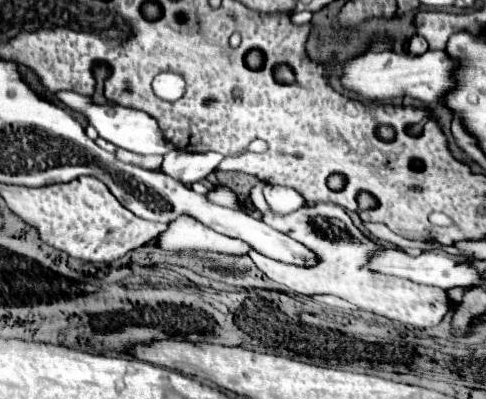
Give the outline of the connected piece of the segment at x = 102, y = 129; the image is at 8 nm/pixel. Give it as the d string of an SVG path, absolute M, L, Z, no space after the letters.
M58 90L56 92L56 98L66 104L70 110L82 114L88 124L92 124L100 138L124 148L124 150L130 150L134 154L144 154L144 156L150 156L150 154L156 154L156 156L164 156L168 154L170 150L174 150L174 146L162 136L162 130L158 126L158 120L152 118L150 114L142 112L142 110L134 110L134 108L126 108L126 106L118 106L115 103L96 104L90 96L84 96L84 94L78 94L74 90Z

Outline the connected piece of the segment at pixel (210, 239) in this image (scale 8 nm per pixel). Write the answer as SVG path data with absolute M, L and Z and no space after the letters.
M188 214L172 220L168 224L168 228L156 236L156 244L164 252L210 250L210 252L244 256L252 250L248 242L218 234L218 232L214 232L212 228L208 228L206 224L198 222L196 218L192 218Z

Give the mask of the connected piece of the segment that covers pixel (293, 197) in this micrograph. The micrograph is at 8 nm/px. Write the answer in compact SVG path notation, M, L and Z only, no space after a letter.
M266 186L264 198L270 210L276 214L290 214L306 204L306 198L298 190L288 186Z

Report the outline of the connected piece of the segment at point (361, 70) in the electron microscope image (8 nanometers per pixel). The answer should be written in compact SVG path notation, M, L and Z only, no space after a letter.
M392 42L376 44L376 50L364 52L344 64L340 82L346 90L356 92L364 100L370 102L384 102L394 98L414 98L422 102L438 102L440 96L454 86L452 82L454 62L446 56L444 50L428 50L424 56L418 58L404 58L392 52Z

